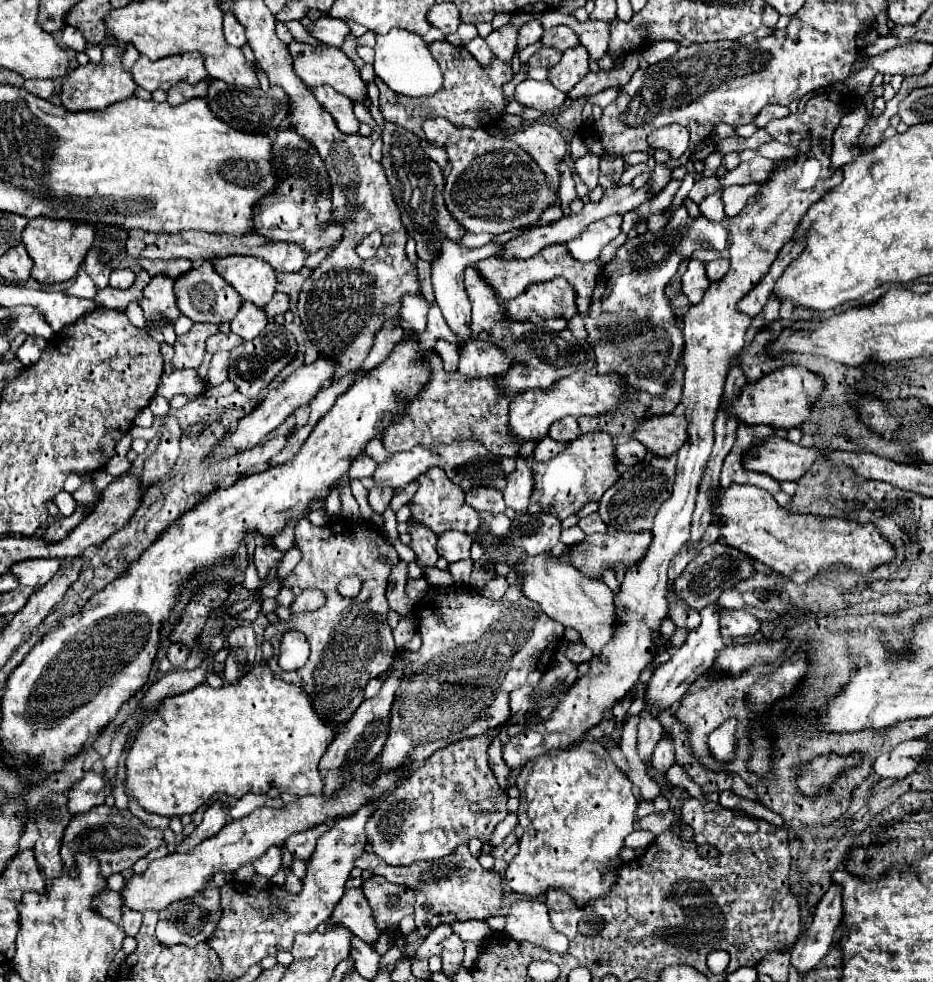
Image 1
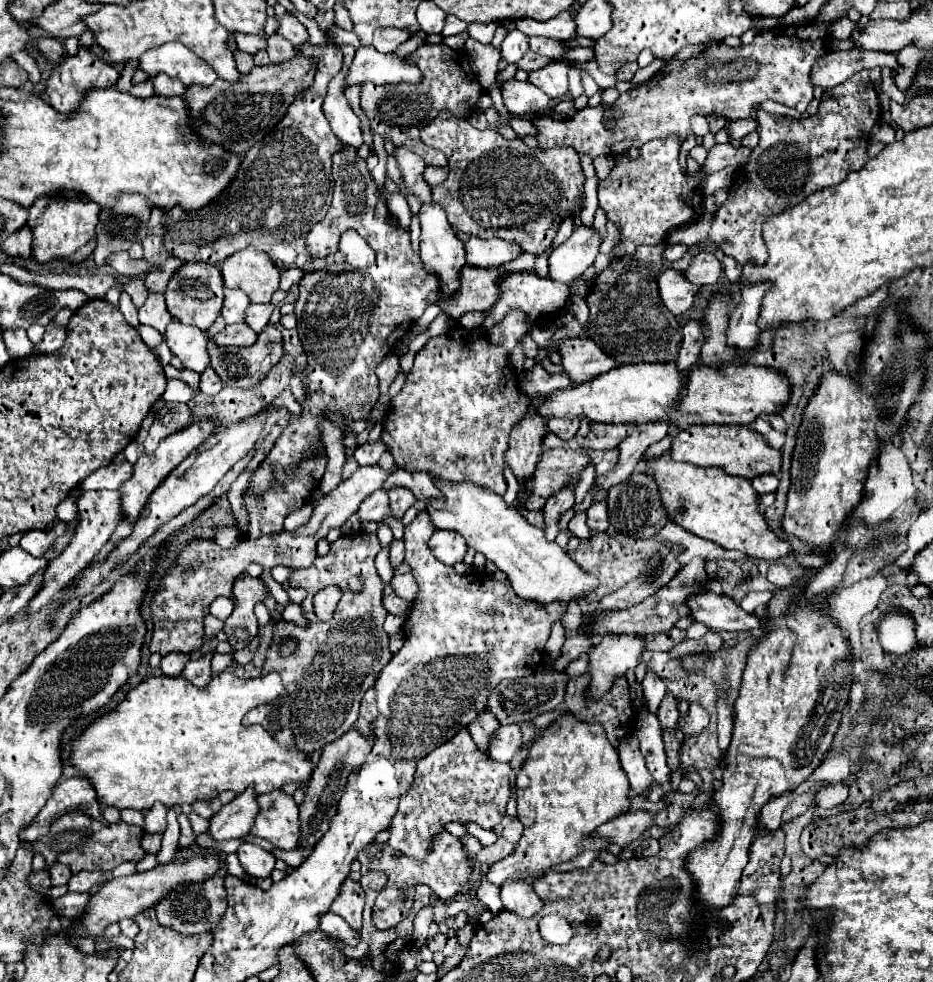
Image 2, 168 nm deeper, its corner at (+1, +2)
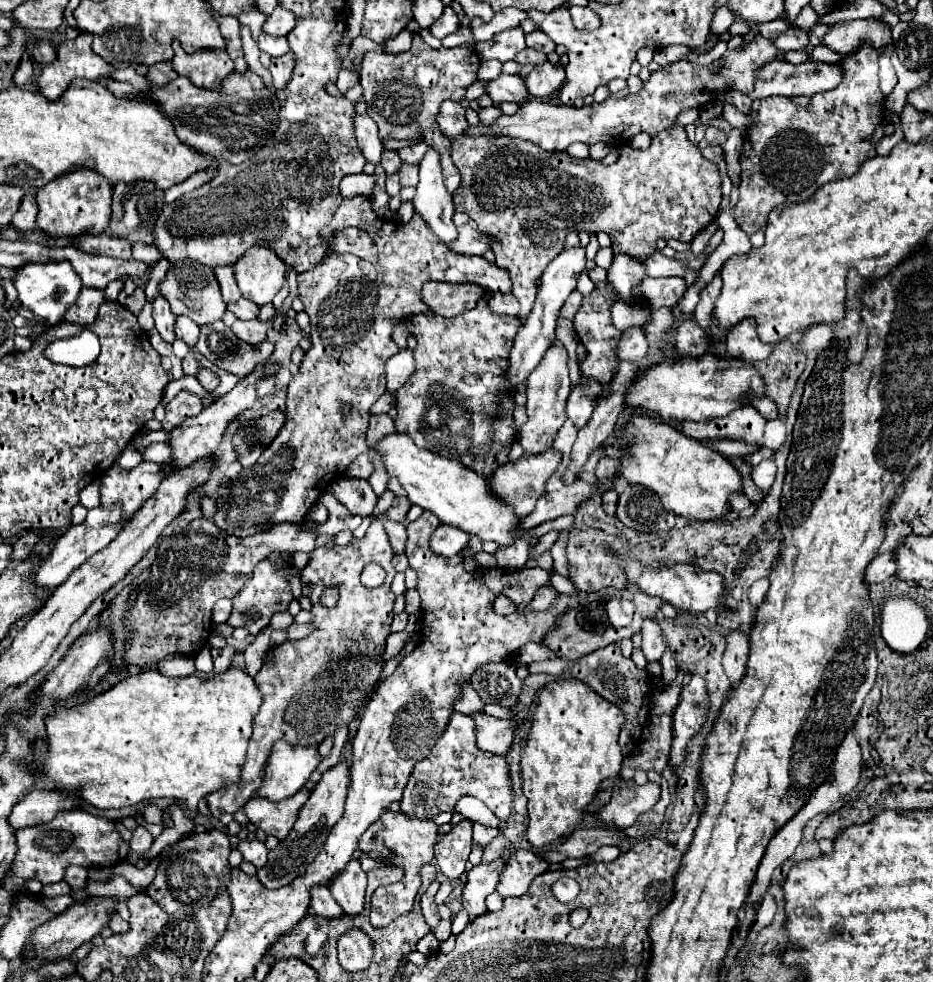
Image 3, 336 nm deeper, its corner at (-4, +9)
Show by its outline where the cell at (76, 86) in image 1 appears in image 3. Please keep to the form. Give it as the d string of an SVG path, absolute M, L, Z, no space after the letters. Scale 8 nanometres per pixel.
M79 33L77 39L63 43L57 49L57 59L49 63L37 79L39 91L49 101L57 101L75 79L101 79L113 73L113 67L105 63L93 49L93 35Z

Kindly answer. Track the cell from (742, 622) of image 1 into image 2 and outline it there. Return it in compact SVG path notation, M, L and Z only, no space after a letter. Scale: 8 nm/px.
M714 592L694 594L694 598L688 598L688 610L694 622L702 622L712 630L740 632L762 626L760 618L744 612L726 594L714 594Z

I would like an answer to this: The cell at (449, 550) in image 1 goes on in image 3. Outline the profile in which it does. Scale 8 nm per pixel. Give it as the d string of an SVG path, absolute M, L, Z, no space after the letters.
M439 525L431 535L433 551L443 557L459 555L467 547L467 541L469 541L469 533L453 525Z

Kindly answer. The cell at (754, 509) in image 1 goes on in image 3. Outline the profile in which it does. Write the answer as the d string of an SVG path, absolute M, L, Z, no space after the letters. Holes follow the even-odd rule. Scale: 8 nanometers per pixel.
M633 415L621 439L605 447L605 455L621 459L619 473L623 473L629 483L649 487L659 495L667 511L687 519L721 521L731 513L729 495L743 493L743 479L725 455L647 415ZM619 445L627 445L629 449L619 455Z

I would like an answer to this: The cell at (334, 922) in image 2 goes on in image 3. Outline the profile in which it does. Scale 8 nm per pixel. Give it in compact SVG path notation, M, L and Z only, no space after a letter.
M315 887L313 889L313 903L311 909L315 915L325 917L325 919L335 919L343 915L343 909L339 907L339 903L331 897L331 891L327 887Z

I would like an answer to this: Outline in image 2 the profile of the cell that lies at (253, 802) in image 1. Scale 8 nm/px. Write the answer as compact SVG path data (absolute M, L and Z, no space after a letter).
M274 790L258 796L260 812L254 820L250 834L272 842L276 848L294 850L300 836L298 806L292 796L282 790Z

